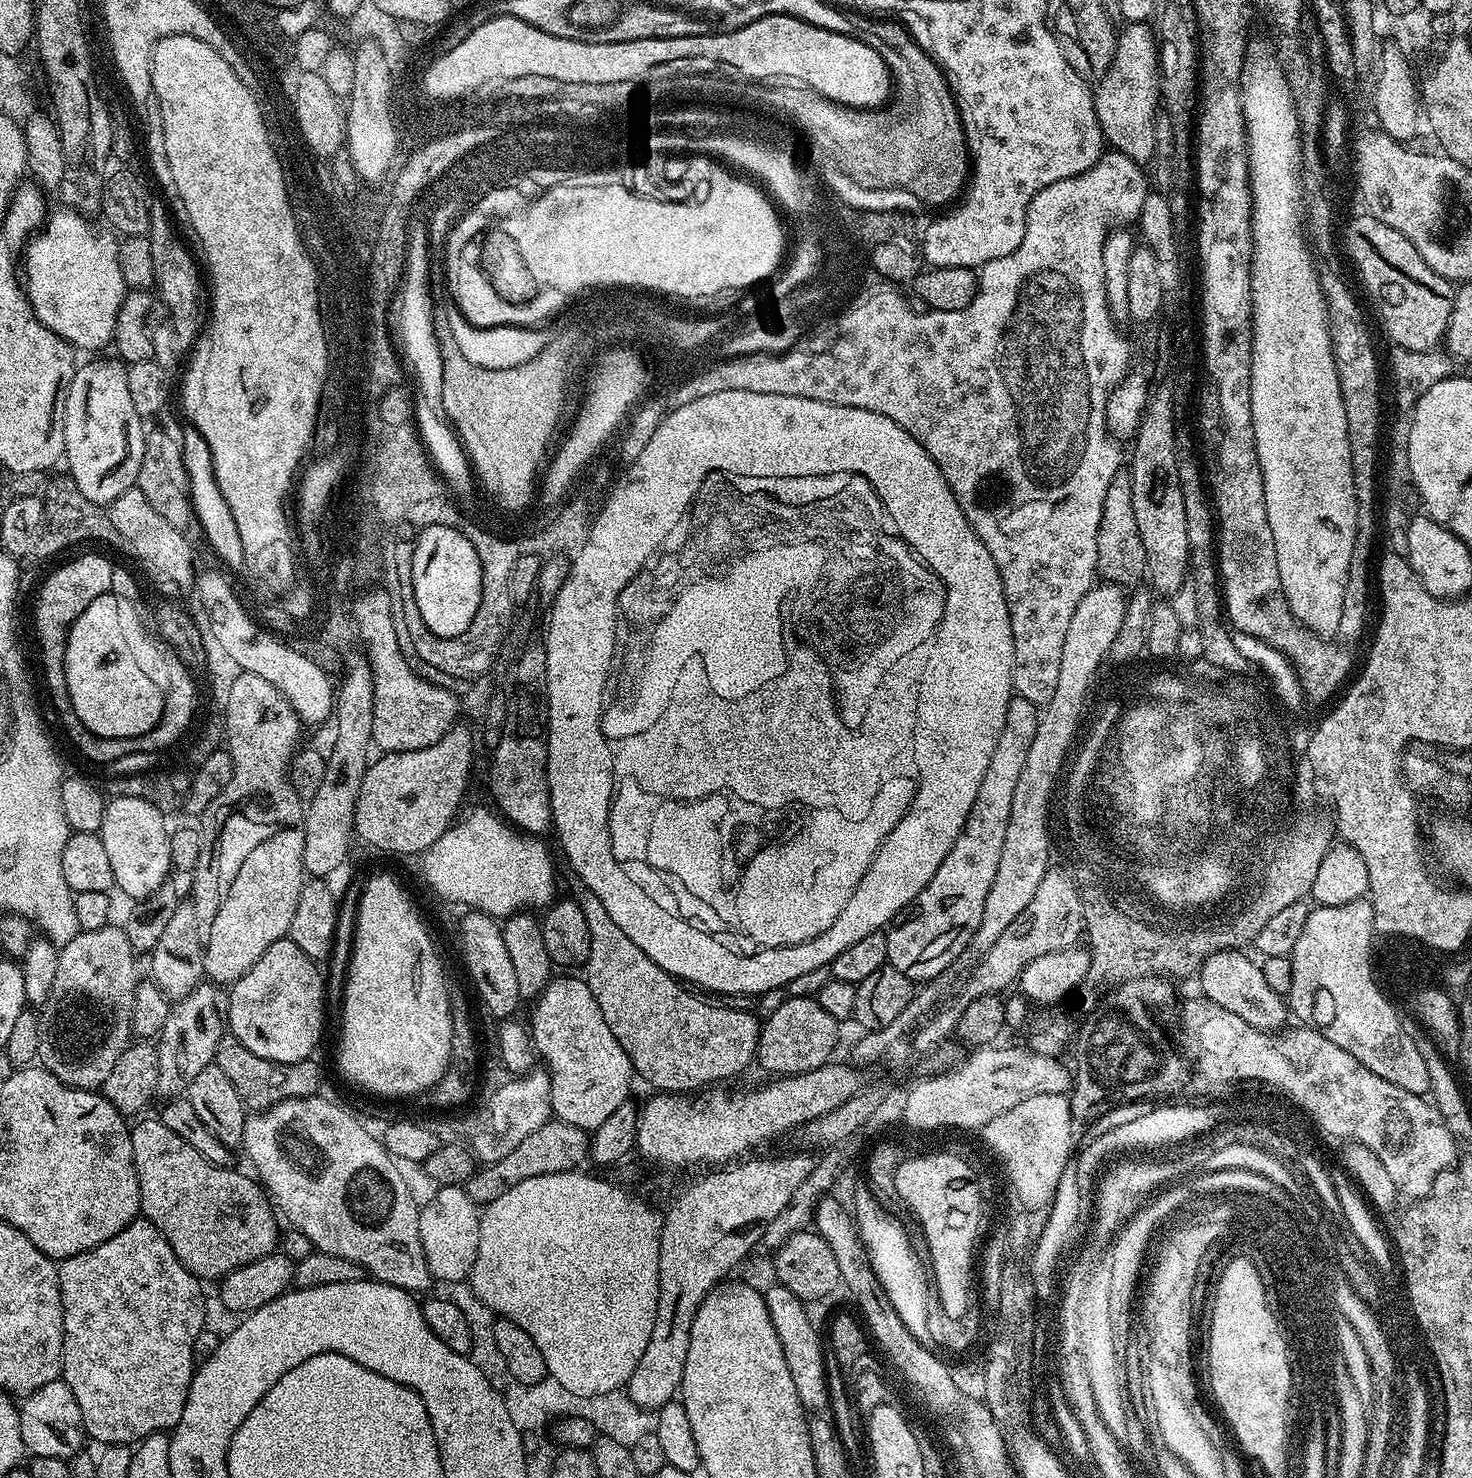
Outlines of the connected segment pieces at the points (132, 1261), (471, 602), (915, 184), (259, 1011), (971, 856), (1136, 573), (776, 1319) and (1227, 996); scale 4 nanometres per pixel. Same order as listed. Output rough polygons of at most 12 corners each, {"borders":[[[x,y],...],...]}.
{"borders":[[[143,1218],[59,1261],[97,1445],[176,1427],[201,1281]],[[459,527],[414,540],[422,622],[459,636],[483,593],[478,554]],[[896,28],[887,106],[809,118],[866,183],[948,206],[970,176],[964,123],[936,61]],[[290,938],[231,985],[226,1024],[258,1058],[309,1059],[326,980]],[[1013,695],[962,834],[886,929],[935,981],[982,922],[1037,705]],[[1121,470],[1102,502],[1096,570],[1129,586],[1145,579],[1132,477]],[[779,1282],[764,1301],[794,1390],[809,1413],[829,1407],[825,1345],[805,1301]],[[1243,951],[1210,953],[1202,996],[1271,1033],[1290,1012]]]}

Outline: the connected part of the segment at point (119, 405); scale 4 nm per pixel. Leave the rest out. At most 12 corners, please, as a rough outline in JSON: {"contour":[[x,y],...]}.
{"contour":[[123,360],[81,363],[64,396],[74,488],[136,487],[145,425]]}

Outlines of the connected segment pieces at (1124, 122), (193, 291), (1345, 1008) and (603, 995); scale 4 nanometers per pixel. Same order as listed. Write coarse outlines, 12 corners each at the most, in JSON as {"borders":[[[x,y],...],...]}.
{"borders":[[[1129,23],[1094,88],[1105,141],[1151,161],[1161,103],[1158,40]],[[169,205],[148,207],[149,261],[175,324],[152,328],[152,355],[172,372],[200,334],[198,266]],[[1371,899],[1313,907],[1286,1004],[1424,1096],[1415,1035],[1368,976]],[[570,882],[582,965],[632,1071],[692,1094],[756,1060],[751,1011],[650,962]]]}

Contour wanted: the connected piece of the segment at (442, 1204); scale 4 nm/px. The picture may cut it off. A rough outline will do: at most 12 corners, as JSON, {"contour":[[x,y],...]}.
{"contour":[[461,1185],[419,1209],[433,1279],[467,1279],[480,1212]]}

